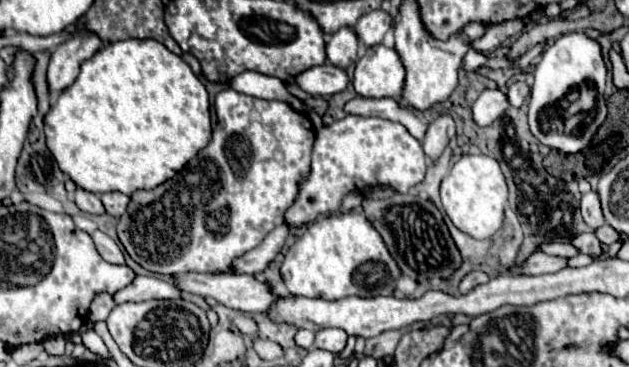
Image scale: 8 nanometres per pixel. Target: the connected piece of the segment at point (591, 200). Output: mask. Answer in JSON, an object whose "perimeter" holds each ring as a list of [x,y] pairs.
{"perimeter":[[[589,191],[583,195],[581,199],[581,213],[583,213],[583,219],[589,227],[597,229],[605,223],[605,217],[601,213],[601,201],[599,201],[599,195],[595,191]]]}

